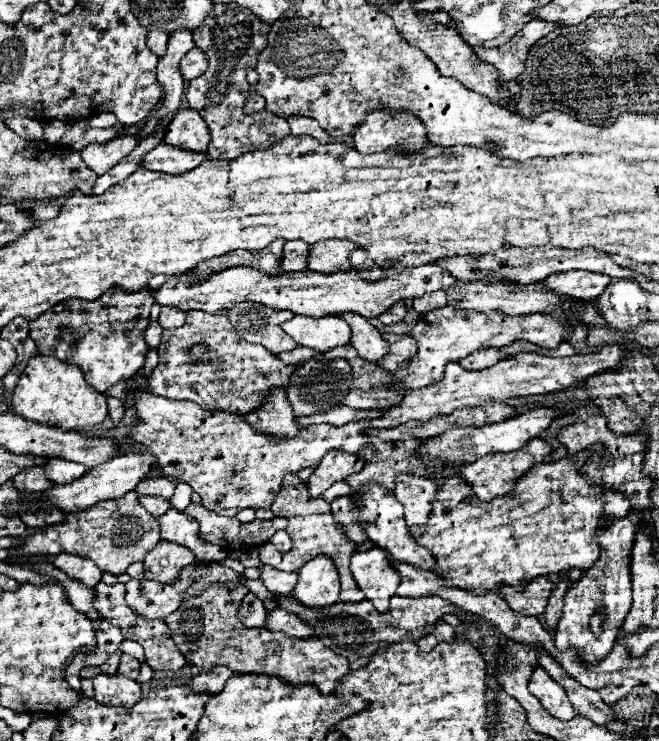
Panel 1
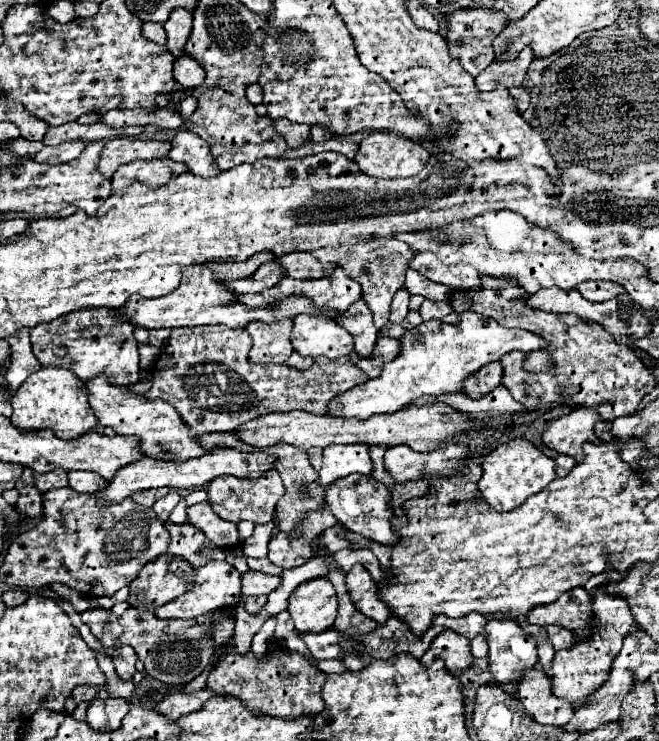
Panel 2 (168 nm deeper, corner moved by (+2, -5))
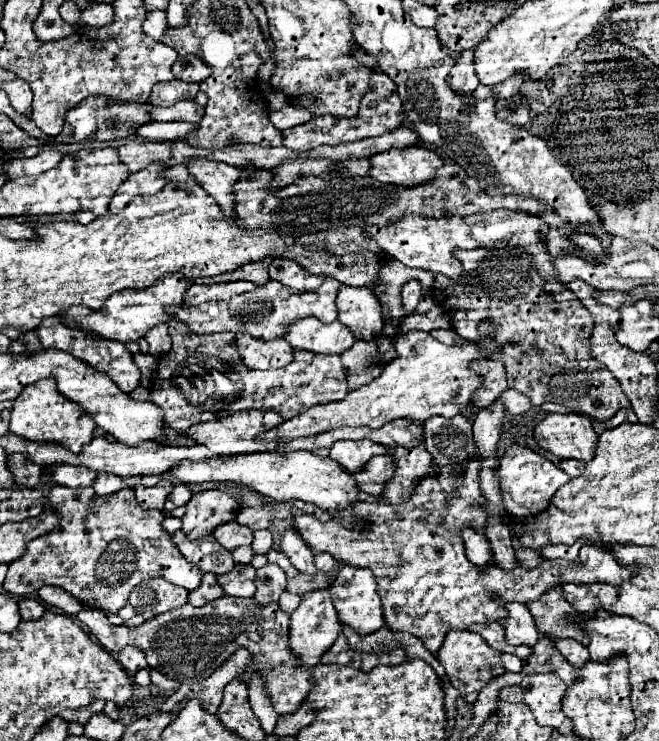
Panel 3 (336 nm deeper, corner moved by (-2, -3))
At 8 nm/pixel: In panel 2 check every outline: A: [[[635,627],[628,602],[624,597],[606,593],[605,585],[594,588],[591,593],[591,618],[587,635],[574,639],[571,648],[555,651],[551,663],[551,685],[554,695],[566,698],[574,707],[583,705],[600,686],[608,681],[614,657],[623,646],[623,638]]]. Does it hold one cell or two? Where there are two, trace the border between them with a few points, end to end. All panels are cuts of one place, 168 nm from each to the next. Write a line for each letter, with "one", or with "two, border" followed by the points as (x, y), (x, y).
A: one

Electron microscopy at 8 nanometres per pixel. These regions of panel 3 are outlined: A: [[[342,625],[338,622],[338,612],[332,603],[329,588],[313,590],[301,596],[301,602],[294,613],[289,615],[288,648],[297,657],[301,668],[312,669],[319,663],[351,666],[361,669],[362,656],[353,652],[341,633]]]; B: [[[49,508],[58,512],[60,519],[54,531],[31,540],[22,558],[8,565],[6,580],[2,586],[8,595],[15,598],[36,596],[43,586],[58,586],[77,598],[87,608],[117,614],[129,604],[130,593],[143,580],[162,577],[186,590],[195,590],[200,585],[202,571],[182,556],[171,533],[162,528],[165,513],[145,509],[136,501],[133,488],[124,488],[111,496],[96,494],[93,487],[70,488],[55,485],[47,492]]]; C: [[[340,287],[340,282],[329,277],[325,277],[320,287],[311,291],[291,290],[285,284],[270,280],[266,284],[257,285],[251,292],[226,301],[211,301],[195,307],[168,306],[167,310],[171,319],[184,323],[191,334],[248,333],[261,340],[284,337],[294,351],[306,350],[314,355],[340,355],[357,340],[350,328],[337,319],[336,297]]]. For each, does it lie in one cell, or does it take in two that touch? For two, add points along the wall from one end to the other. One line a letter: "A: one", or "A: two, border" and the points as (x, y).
A: two, border (341, 633), (320, 657), (321, 662)
B: one
C: two, border (336, 319), (325, 322), (313, 316), (300, 317), (289, 326), (284, 336)

